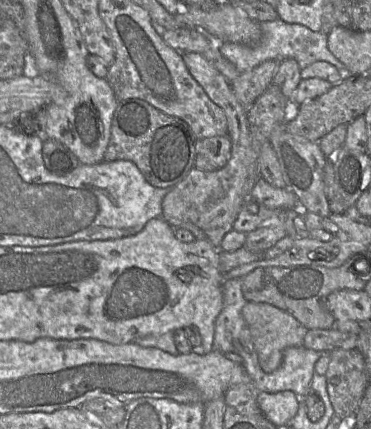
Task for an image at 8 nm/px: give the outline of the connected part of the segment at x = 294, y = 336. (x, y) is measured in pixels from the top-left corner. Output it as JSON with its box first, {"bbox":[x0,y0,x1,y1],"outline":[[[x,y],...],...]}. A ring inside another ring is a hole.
{"bbox":[242,302,308,373],"outline":[[[247,302],[242,316],[252,337],[258,363],[265,373],[272,373],[280,366],[286,348],[301,346],[308,331],[292,315],[268,303]]]}

